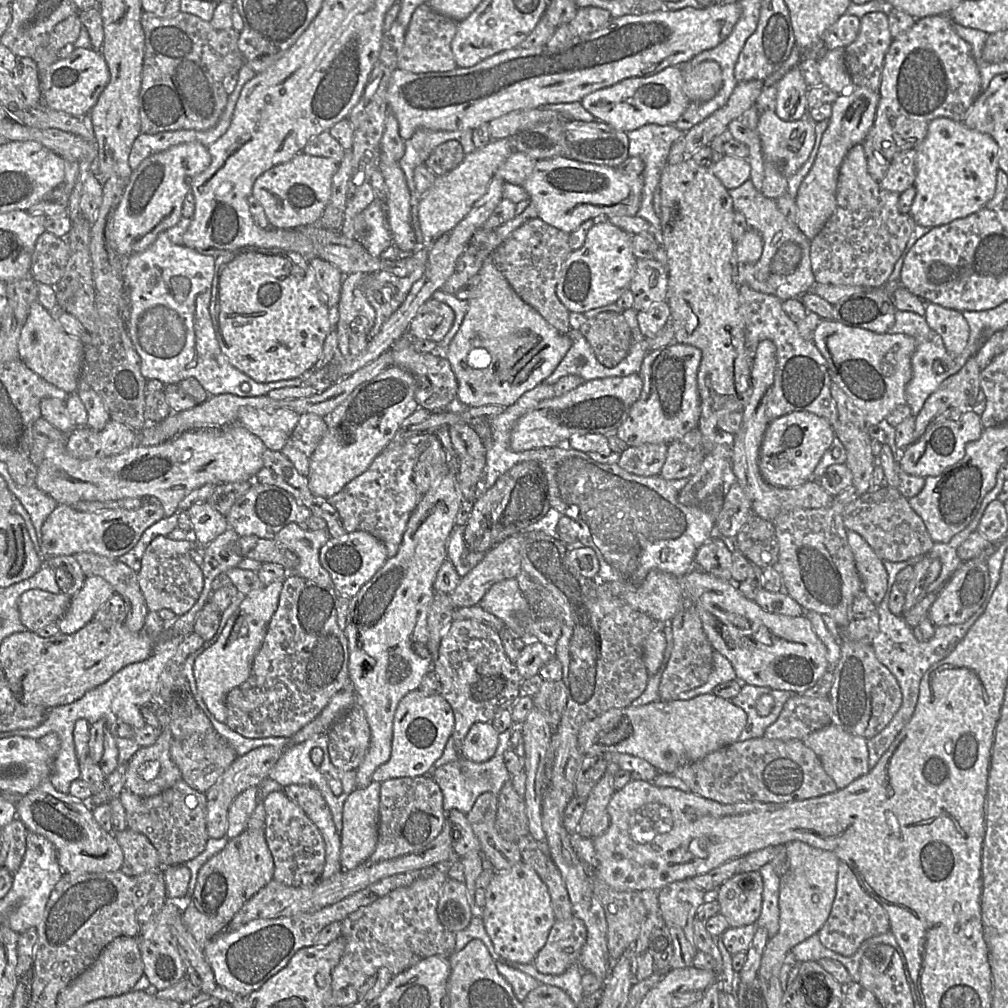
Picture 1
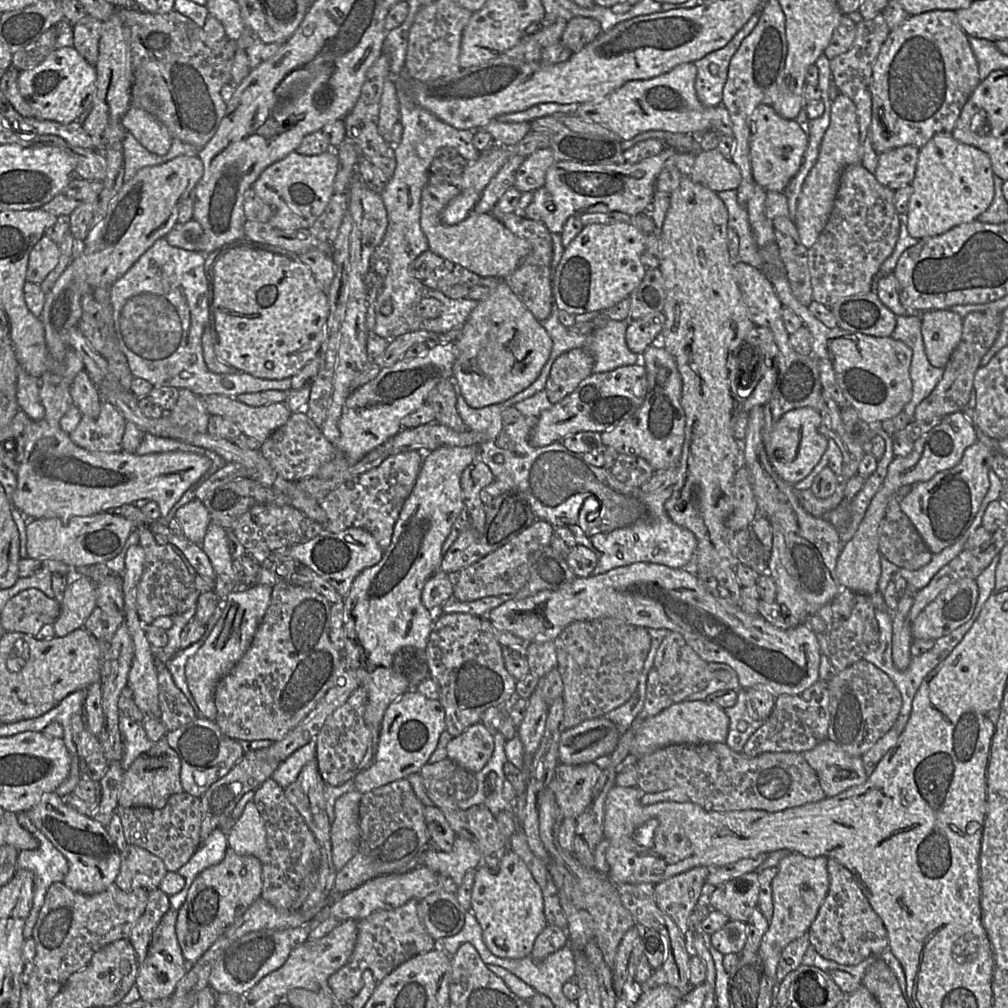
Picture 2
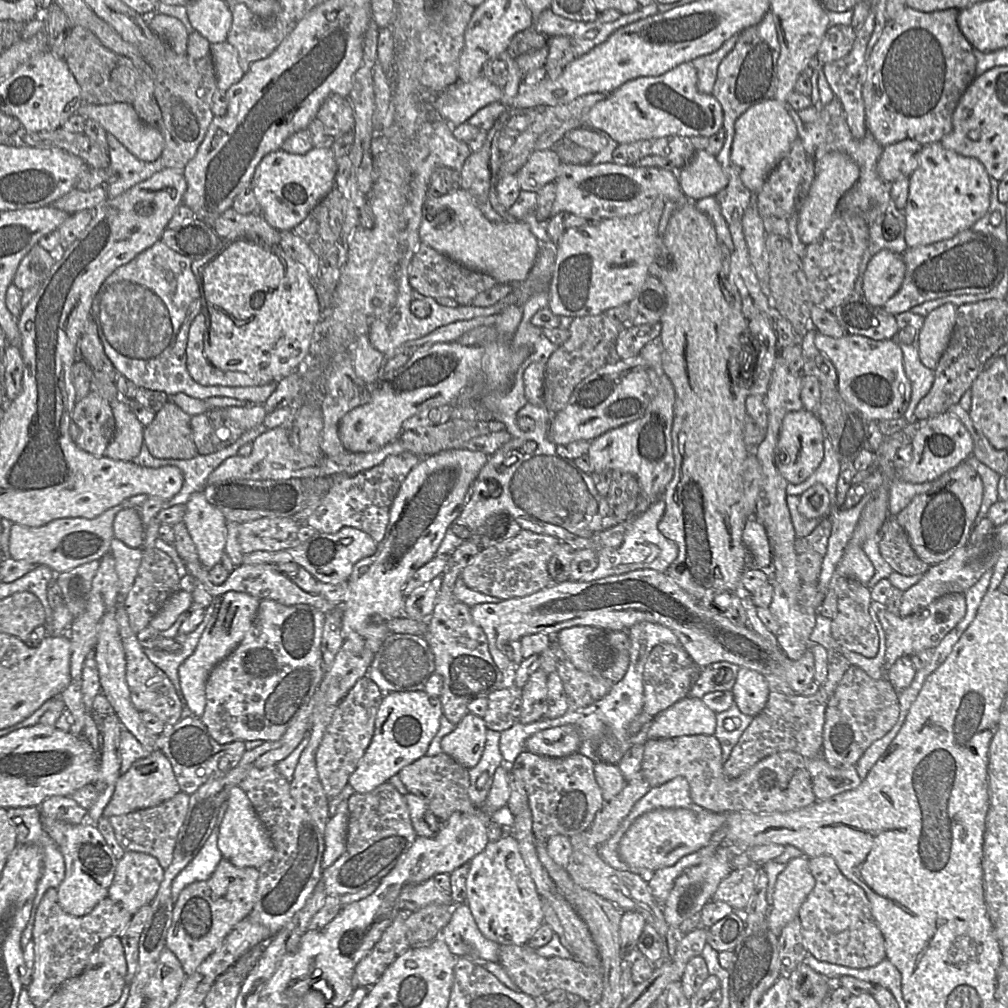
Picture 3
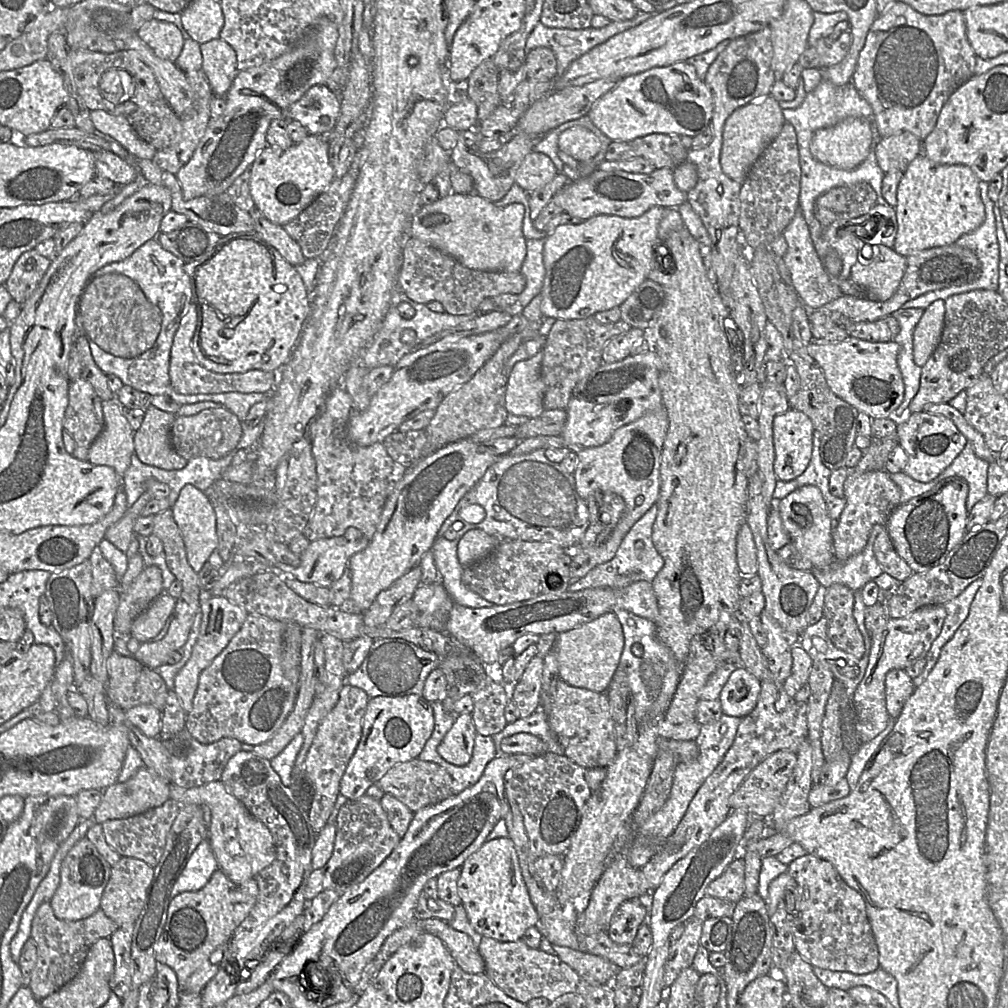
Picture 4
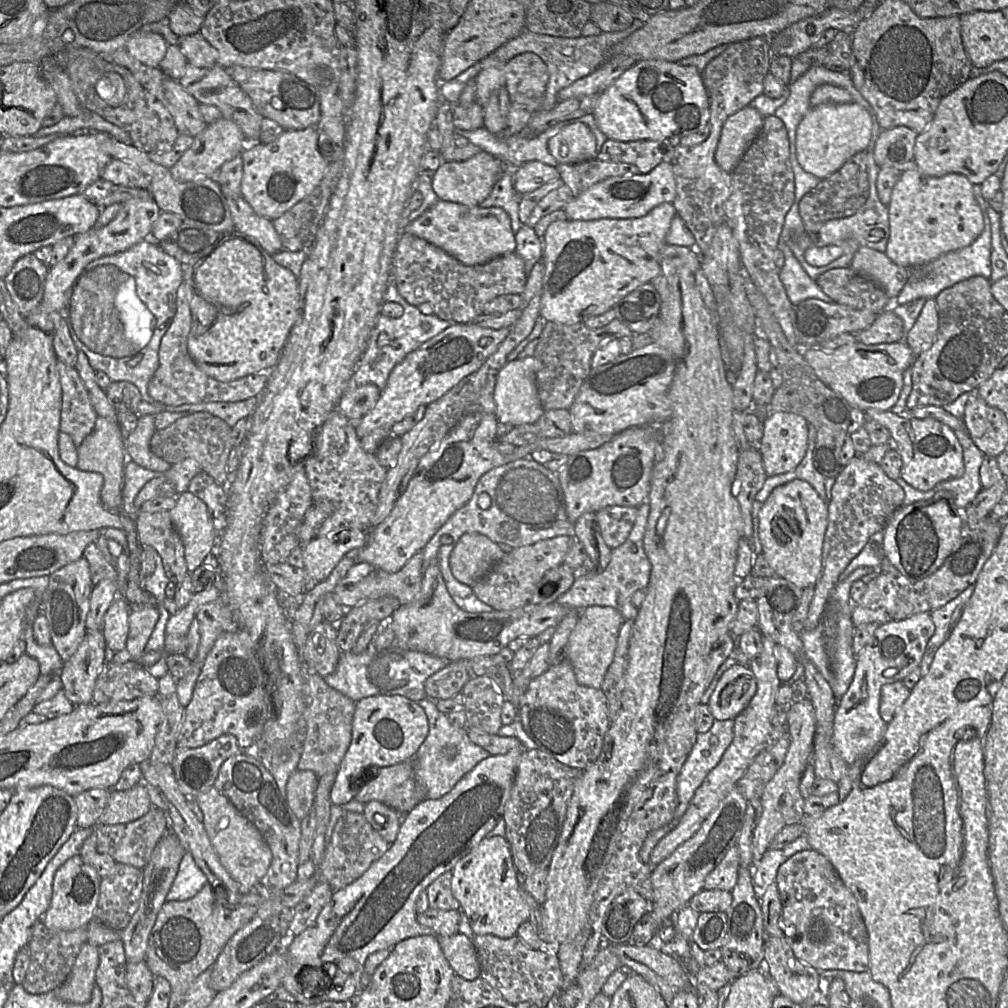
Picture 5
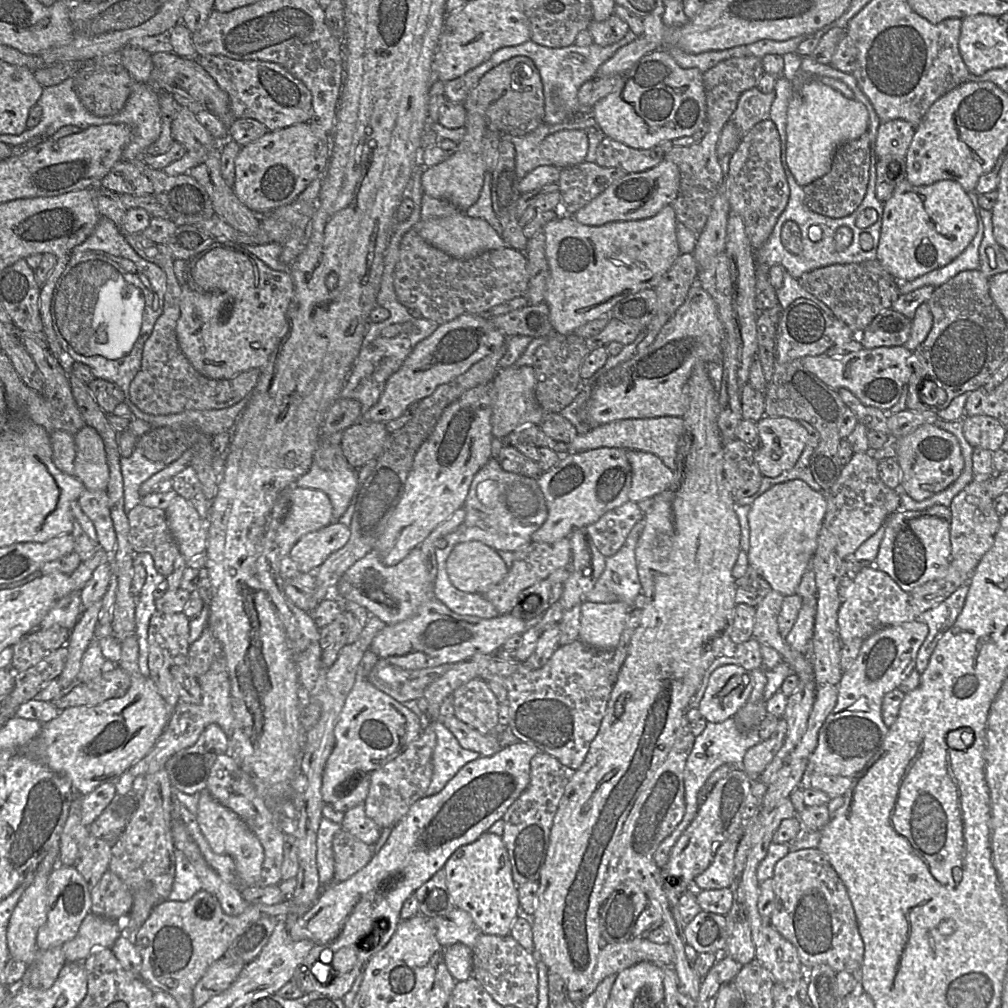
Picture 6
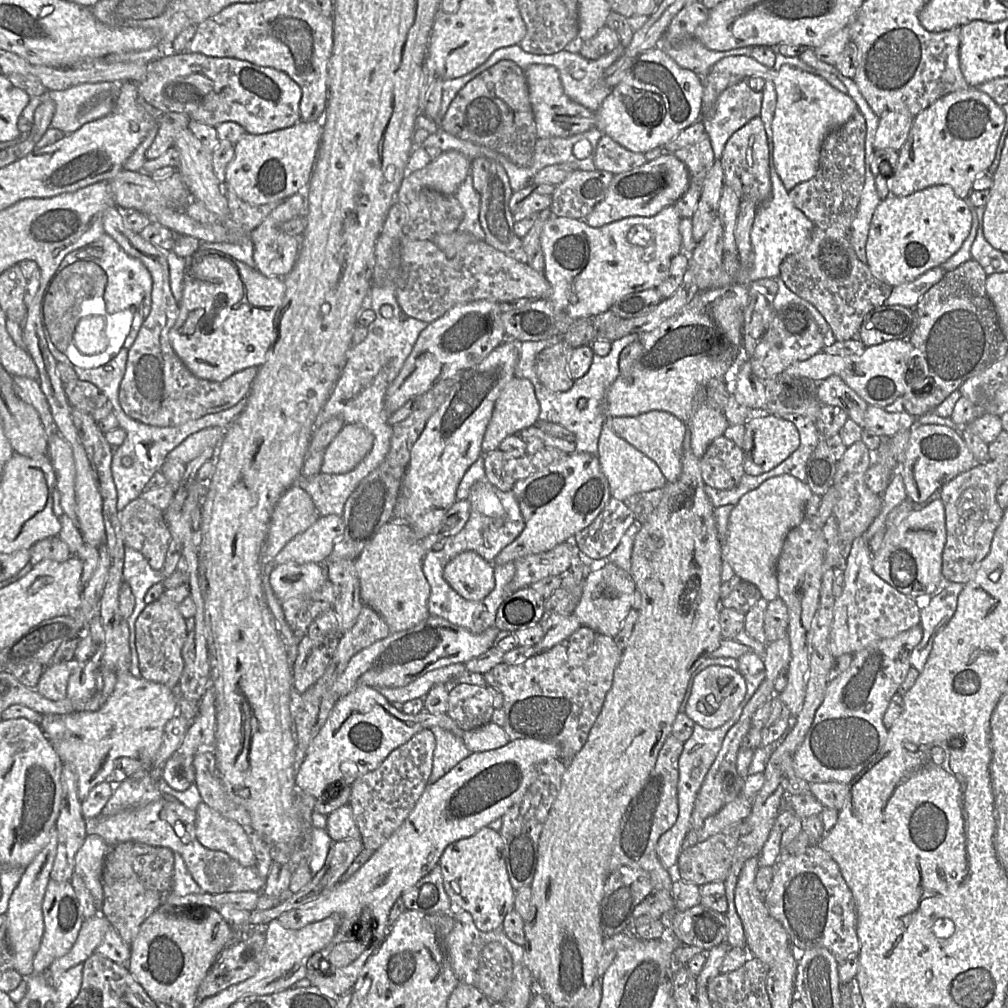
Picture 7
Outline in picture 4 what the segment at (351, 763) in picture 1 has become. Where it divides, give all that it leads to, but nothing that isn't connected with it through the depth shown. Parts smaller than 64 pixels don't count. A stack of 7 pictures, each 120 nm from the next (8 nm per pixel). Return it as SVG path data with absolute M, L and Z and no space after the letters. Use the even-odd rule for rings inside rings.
M345 683L334 708L319 724L305 759L305 771L313 785L313 800L308 816L313 830L319 833L326 825L337 796L341 778L362 736L362 722L370 697L361 688Z

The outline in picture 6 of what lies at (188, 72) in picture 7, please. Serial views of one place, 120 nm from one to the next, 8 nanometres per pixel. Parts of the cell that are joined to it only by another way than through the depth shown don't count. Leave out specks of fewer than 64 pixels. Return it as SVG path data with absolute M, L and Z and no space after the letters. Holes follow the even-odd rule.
M222 55L198 56L195 60L228 94L230 111L236 119L255 119L269 131L311 121L311 92L280 64L259 60L240 61Z

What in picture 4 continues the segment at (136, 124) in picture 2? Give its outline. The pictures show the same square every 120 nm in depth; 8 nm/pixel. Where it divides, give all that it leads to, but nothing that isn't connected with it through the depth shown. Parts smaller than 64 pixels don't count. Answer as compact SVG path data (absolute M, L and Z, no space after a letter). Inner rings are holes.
M93 110L90 118L95 129L121 144L139 159L151 160L157 150L135 133L125 115L113 115L103 110Z

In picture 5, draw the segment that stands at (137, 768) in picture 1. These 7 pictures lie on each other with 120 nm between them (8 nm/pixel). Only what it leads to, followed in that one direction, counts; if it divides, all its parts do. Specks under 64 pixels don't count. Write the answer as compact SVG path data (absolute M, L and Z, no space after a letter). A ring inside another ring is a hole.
M138 783L124 791L111 789L107 805L97 825L128 823L146 815L152 807L147 786L144 783Z

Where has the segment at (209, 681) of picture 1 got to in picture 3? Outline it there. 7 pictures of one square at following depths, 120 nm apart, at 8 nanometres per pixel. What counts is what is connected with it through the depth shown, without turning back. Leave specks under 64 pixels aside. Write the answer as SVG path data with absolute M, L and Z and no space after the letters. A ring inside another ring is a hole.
M229 591L213 598L208 608L213 609L213 616L205 628L195 651L180 666L178 670L181 690L185 697L187 706L192 714L201 717L206 706L206 682L212 669L225 659L242 641L249 630L260 605L260 600L246 593Z

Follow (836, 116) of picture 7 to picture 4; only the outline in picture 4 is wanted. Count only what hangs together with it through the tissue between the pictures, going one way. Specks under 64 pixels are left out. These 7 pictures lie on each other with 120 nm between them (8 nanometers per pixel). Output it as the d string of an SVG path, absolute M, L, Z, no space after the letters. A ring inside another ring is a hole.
M849 117L814 132L810 152L821 163L837 169L853 169L867 157L872 132L867 121Z

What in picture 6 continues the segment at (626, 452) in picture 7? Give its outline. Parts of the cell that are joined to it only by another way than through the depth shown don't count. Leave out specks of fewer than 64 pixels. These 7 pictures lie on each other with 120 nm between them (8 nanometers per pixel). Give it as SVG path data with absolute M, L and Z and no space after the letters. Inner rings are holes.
M626 450L626 457L632 469L632 481L628 491L629 501L638 503L671 486L674 473L659 457L642 450Z

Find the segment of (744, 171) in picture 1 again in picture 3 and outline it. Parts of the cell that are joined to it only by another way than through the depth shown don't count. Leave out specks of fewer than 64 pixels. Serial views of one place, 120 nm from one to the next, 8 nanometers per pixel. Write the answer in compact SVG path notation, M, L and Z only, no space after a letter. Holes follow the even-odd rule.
M705 150L695 151L688 164L677 171L677 177L682 192L691 201L715 196L729 182L715 156Z

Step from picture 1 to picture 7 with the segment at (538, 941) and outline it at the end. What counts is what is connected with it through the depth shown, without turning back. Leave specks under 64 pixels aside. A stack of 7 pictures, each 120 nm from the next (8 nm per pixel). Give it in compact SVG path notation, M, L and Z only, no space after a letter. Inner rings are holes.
M483 827L471 837L449 844L439 860L444 888L455 911L469 912L482 932L502 928L506 915L514 910L515 890L507 872L500 833Z

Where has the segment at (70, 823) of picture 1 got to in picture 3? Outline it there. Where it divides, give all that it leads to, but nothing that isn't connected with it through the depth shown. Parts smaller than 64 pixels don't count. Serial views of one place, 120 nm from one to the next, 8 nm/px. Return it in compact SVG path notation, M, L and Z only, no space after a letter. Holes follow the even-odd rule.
M42 819L48 835L57 844L65 861L65 878L57 888L61 908L73 916L84 916L108 896L118 859L96 825L91 822L70 824L62 820Z

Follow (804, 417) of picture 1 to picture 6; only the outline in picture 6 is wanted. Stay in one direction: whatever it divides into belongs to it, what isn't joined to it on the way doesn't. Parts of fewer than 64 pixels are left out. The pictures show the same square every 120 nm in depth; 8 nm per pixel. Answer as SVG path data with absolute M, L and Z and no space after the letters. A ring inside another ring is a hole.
M764 415L757 422L759 446L754 460L764 477L776 477L790 470L801 456L807 430L799 421Z

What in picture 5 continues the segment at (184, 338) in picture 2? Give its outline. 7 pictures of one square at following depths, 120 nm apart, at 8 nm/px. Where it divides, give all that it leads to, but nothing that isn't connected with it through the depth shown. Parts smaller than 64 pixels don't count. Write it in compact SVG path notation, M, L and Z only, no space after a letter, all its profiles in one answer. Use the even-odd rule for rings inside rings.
M148 236L128 250L90 262L66 293L61 309L76 348L84 352L95 371L106 373L111 381L127 381L140 391L143 401L153 403L148 384L159 366L159 346L176 313L176 296L183 283L182 265Z

